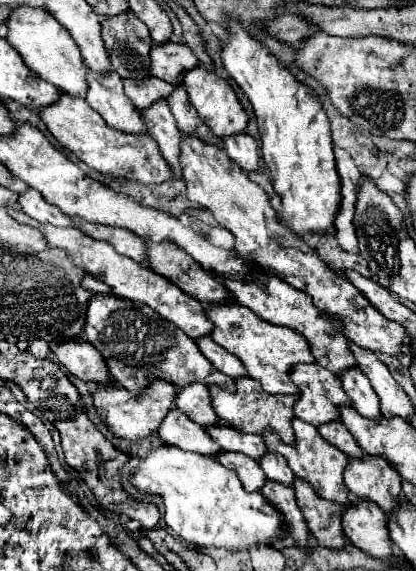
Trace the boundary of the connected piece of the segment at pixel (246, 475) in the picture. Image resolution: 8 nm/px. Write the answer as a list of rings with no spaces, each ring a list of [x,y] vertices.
[[[219,451],[213,459],[217,459],[223,467],[231,469],[241,479],[245,489],[249,491],[261,489],[261,481],[265,481],[265,473],[261,473],[261,467],[249,455],[233,453],[233,451]]]

